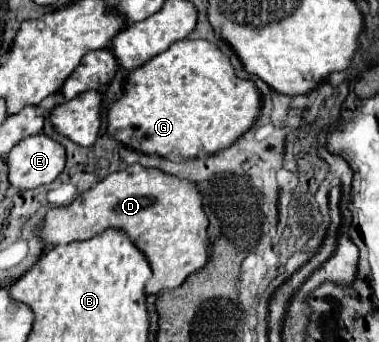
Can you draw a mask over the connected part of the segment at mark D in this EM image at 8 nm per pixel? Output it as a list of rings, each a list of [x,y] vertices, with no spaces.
[[[139,164],[109,174],[97,186],[77,196],[69,206],[51,208],[39,236],[45,240],[45,248],[51,248],[87,240],[109,226],[123,228],[147,256],[153,270],[153,278],[145,288],[147,294],[179,288],[193,272],[205,268],[209,260],[209,220],[197,184]]]

